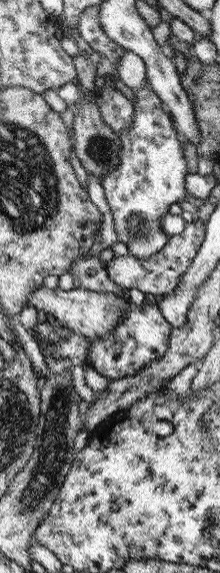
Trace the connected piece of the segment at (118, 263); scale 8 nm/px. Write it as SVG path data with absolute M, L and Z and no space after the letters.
M191 220L191 223L184 224L181 234L167 238L167 243L157 254L152 254L147 258L135 258L130 254L113 257L105 263L105 272L109 280L120 288L124 290L135 288L155 303L169 292L175 292L175 287L180 283L184 270L191 264L193 255L196 254L203 241L203 230L204 225L200 220Z

